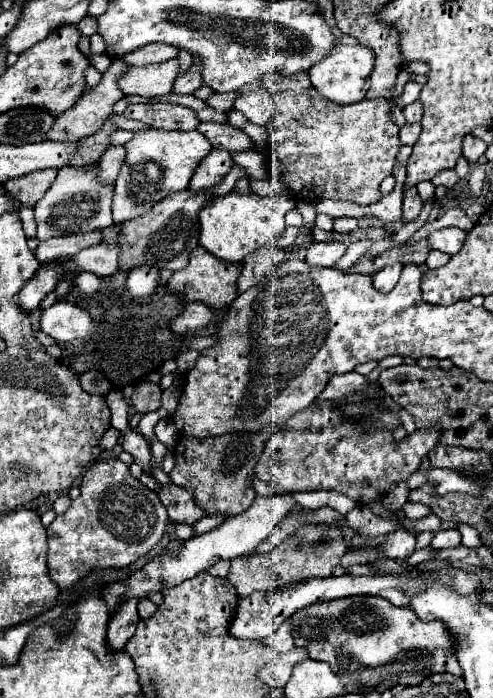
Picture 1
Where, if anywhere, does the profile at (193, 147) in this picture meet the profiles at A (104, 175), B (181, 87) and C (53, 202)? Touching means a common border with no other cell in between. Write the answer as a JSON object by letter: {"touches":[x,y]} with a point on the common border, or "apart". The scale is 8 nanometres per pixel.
{"A":{"touches":[125,153]},"B":"apart","C":{"touches":[111,206]}}

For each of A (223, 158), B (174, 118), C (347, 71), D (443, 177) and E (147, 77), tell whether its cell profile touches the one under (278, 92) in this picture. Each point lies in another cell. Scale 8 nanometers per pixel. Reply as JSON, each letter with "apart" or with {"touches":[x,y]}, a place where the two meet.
{"A":"apart","B":"apart","C":{"touches":[327,97]},"D":"apart","E":"apart"}

